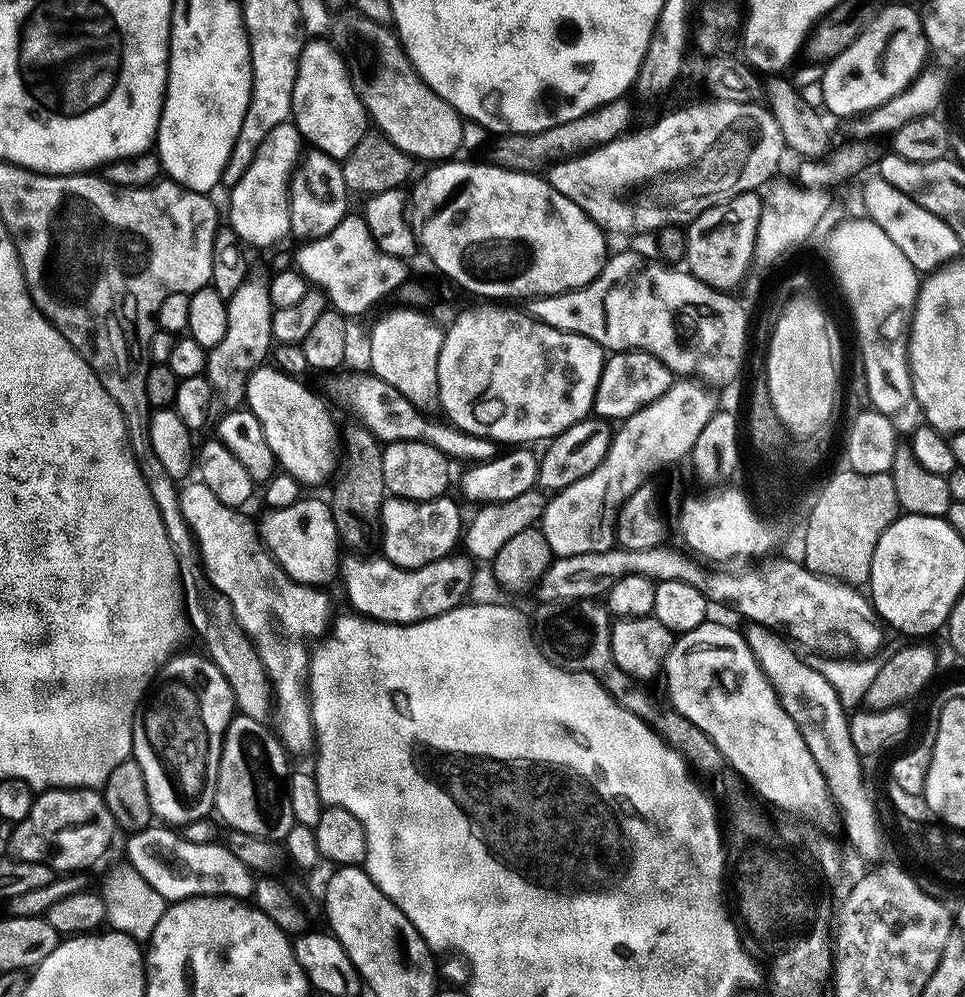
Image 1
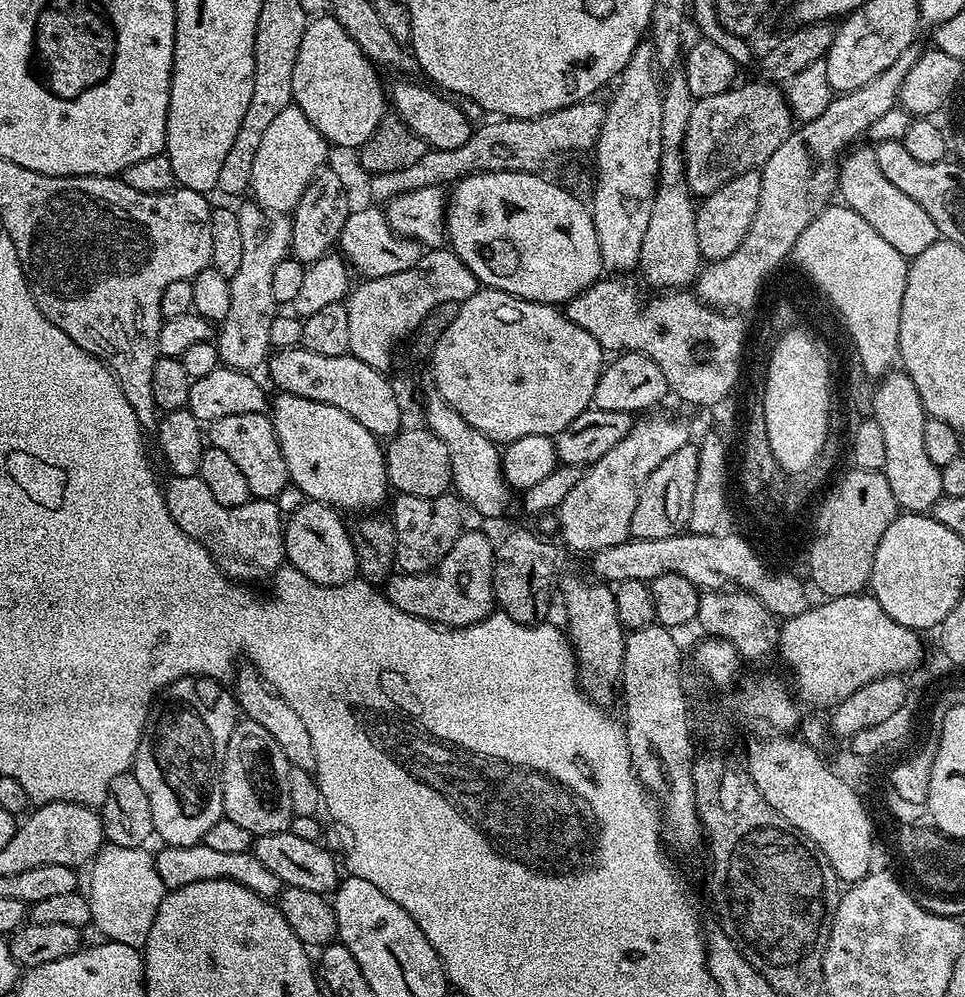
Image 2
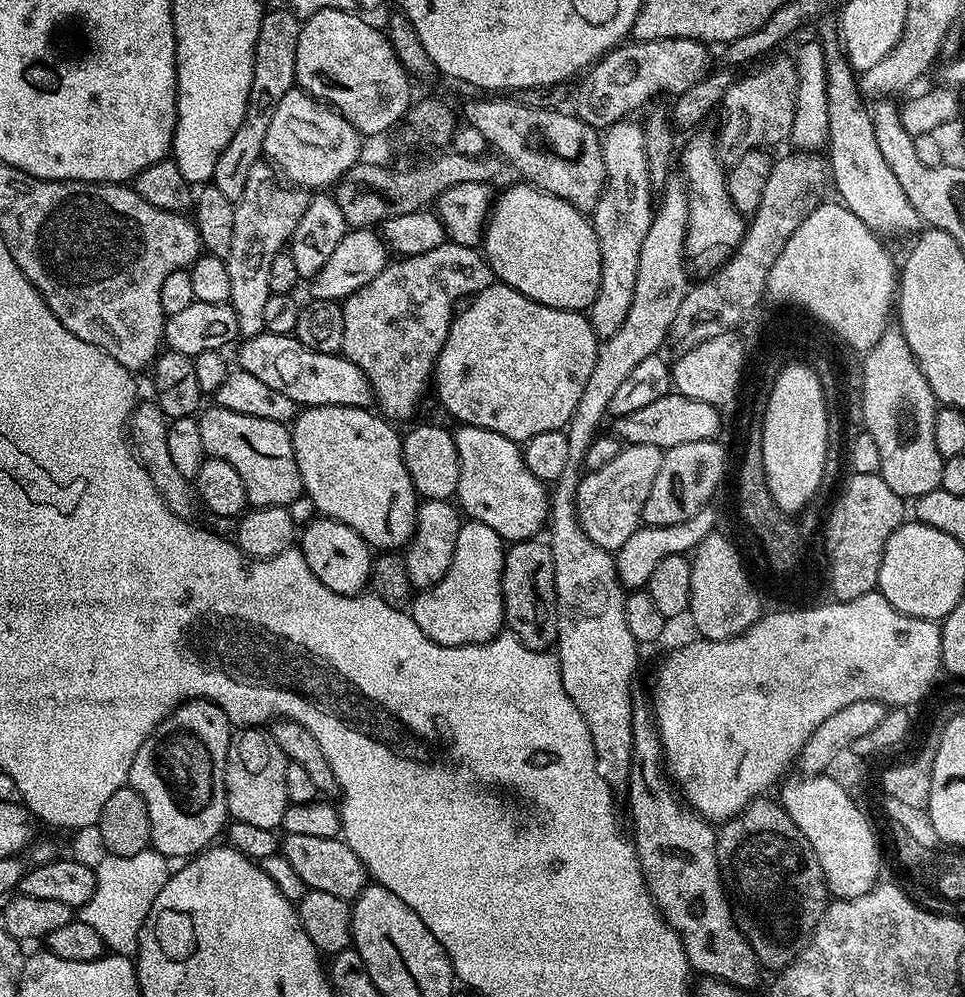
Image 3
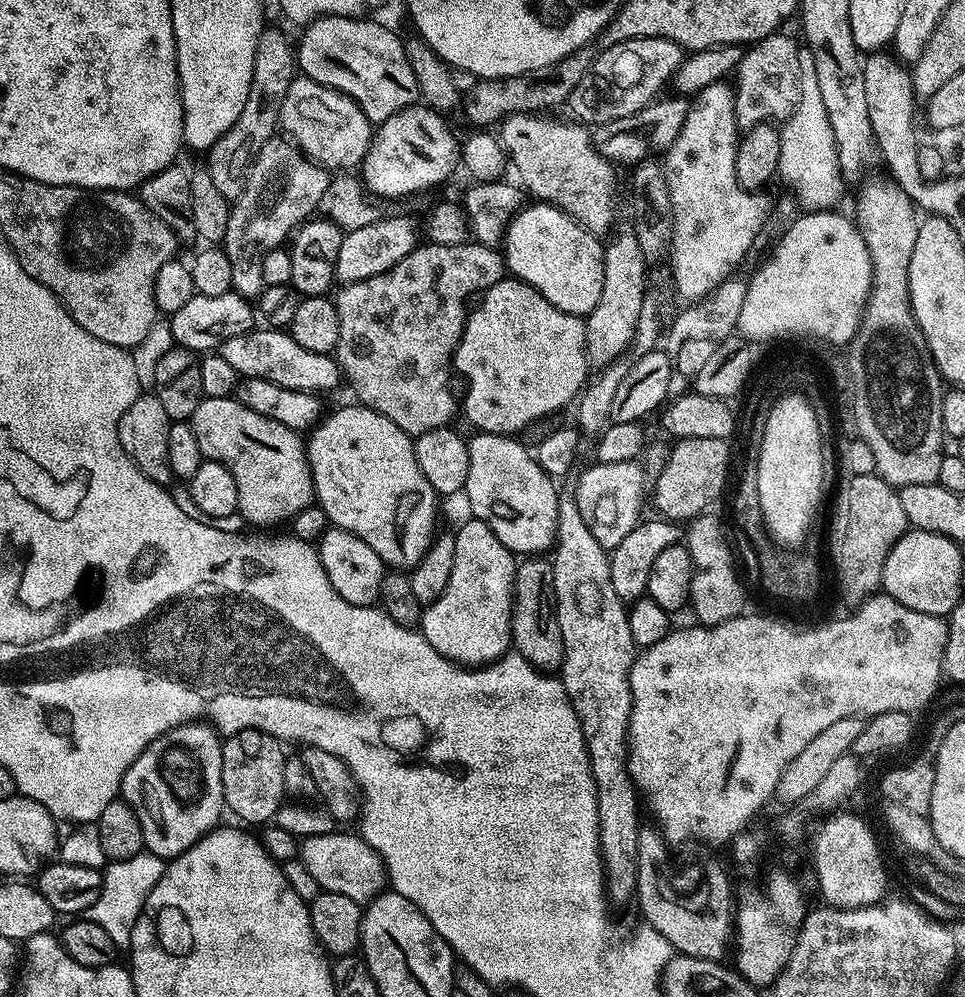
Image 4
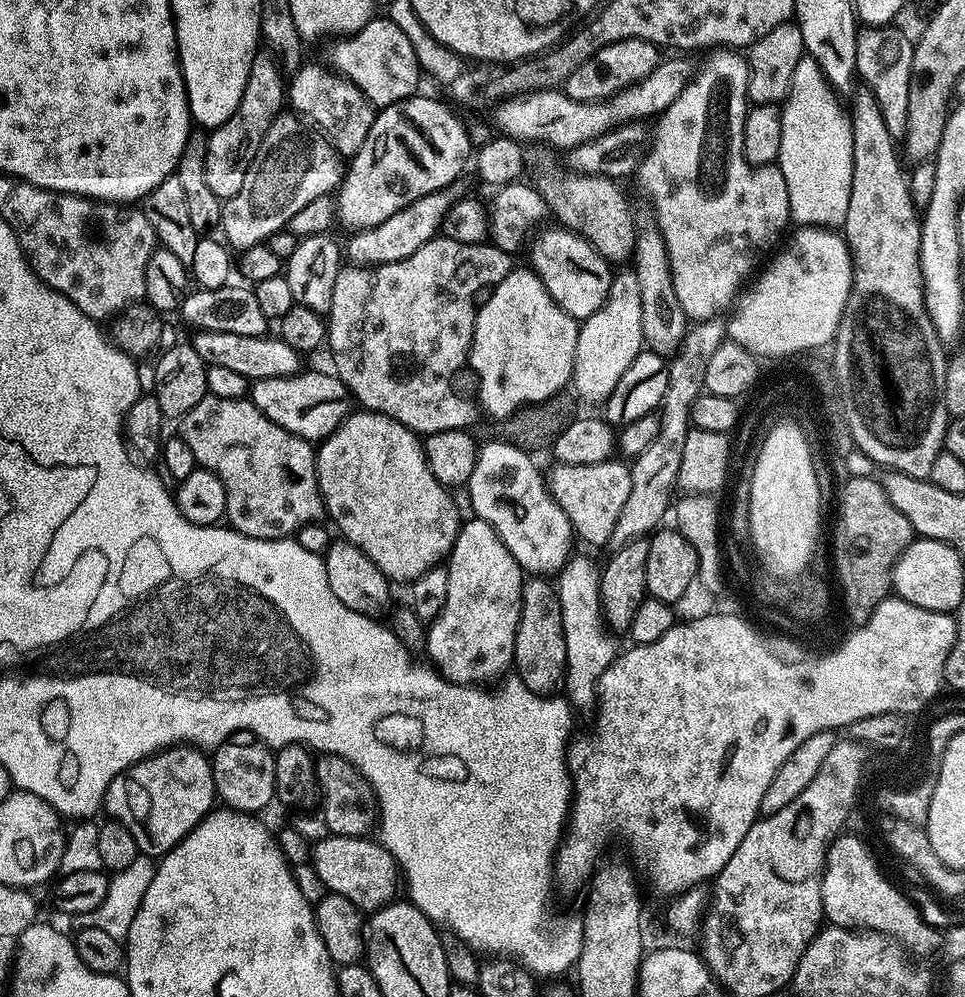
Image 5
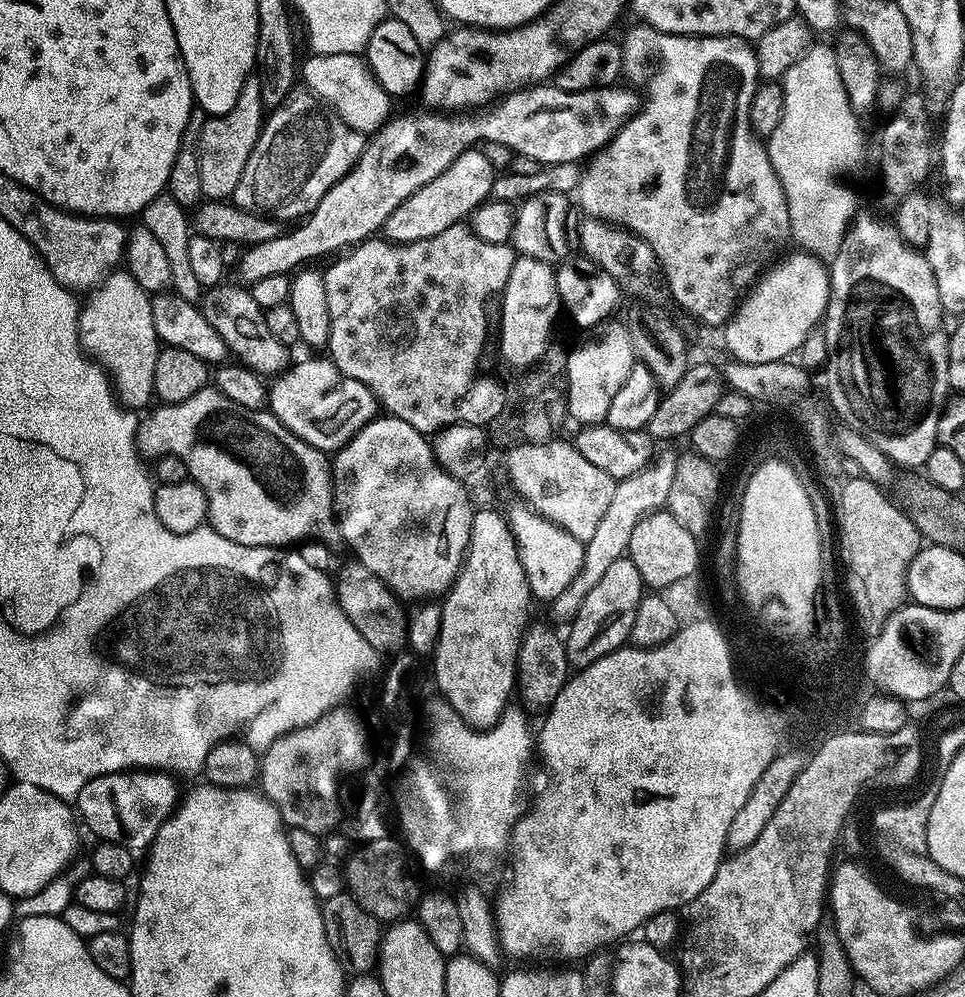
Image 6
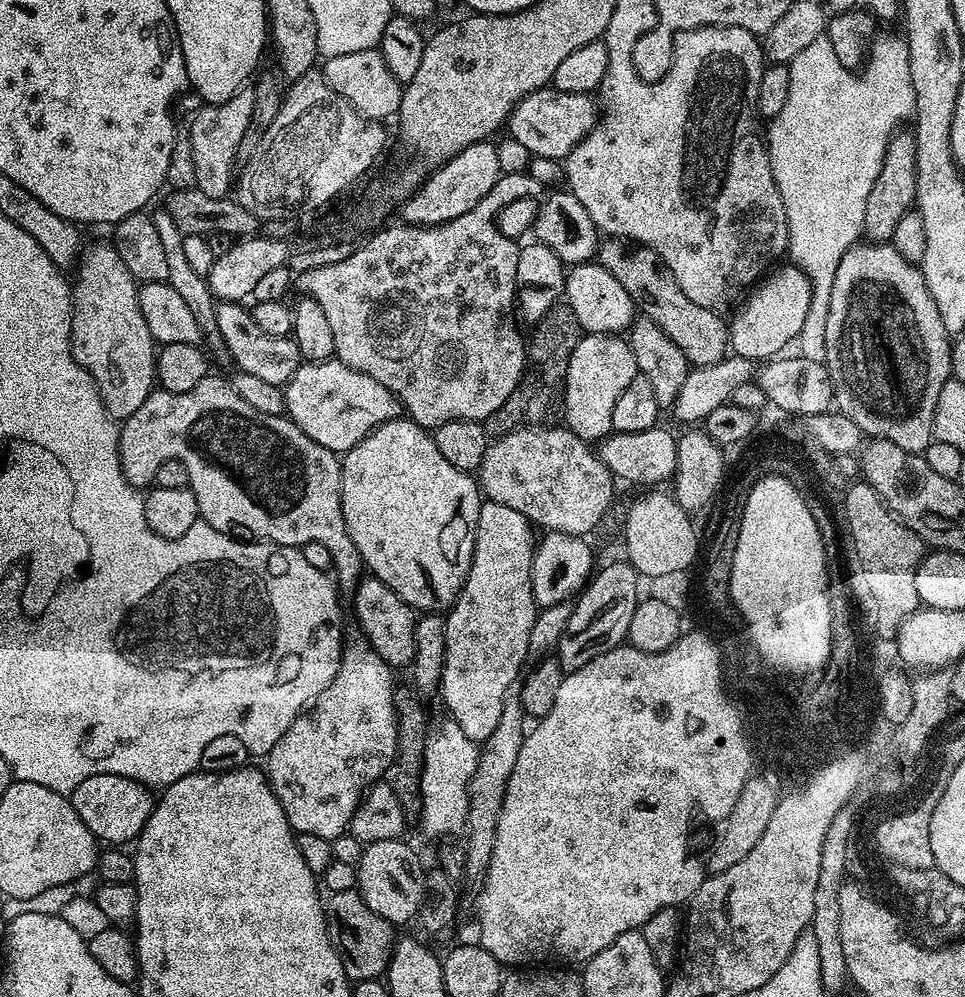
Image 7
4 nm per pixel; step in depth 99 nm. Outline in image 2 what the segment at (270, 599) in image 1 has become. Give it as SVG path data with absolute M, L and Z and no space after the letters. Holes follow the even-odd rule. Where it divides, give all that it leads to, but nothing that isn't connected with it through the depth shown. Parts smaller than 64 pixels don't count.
M199 474L194 476L169 475L167 479L168 485L165 483L162 491L164 505L170 510L170 518L186 535L194 538L212 553L212 559L219 564L220 571L225 576L236 582L248 582L244 580L252 580L255 576L268 578L285 563L284 526L286 520L279 506L276 505L275 499L257 500L253 498L242 506L227 508L226 506L218 506L218 502L214 502L214 494L204 491L204 483Z

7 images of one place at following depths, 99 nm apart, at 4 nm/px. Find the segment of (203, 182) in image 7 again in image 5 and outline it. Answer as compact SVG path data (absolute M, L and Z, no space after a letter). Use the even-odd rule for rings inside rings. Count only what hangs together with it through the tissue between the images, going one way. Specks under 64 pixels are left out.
M266 50L257 51L250 66L250 78L246 78L246 90L242 90L242 102L238 110L222 122L222 126L208 132L206 146L206 182L221 202L234 198L246 179L246 170L276 116L281 115L286 104L286 77L276 65L276 59Z

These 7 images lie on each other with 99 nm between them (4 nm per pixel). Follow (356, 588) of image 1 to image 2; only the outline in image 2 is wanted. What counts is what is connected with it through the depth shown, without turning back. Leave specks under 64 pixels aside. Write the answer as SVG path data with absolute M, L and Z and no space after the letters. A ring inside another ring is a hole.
M461 531L452 549L431 572L423 572L420 576L393 575L386 585L389 603L418 620L426 620L445 629L469 628L492 615L492 571L496 561L494 544L483 531L468 531Z

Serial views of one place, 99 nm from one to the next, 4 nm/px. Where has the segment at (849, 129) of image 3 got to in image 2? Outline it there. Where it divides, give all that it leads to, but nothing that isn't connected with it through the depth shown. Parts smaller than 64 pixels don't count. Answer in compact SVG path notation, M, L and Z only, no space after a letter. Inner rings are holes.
M867 147L857 152L849 151L843 157L838 168L839 199L844 199L841 201L847 207L866 218L866 222L870 222L870 226L874 226L874 230L878 230L878 234L882 234L882 238L886 238L886 242L898 250L898 254L914 258L938 239L934 222L930 222L930 214L926 214L926 210L922 210L914 198L906 198L898 186L888 181L886 174L882 174L882 166L878 166L875 147Z

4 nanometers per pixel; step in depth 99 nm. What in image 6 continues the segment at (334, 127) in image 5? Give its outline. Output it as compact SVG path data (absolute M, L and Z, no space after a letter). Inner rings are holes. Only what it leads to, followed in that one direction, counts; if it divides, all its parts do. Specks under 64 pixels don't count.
M326 54L325 56L309 55L309 60L302 64L302 84L321 104L327 106L336 116L346 122L355 132L371 134L393 115L393 97L374 78L363 55Z

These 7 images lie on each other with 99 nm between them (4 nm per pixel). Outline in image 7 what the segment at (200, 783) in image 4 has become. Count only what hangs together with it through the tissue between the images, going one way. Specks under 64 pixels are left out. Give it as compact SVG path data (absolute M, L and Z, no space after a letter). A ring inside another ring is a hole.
M94 774L94 778L86 778L82 782L78 782L76 789L70 793L70 799L78 818L82 818L82 822L86 822L86 826L96 835L97 841L104 843L105 840L108 843L105 845L108 846L131 845L146 826L154 807L153 793L145 785L139 784L137 780L122 778L118 774Z

